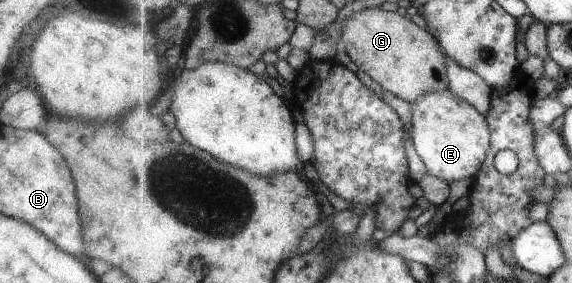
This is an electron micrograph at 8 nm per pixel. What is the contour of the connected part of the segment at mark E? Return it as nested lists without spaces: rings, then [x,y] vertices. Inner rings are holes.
[[[450,89],[428,92],[412,106],[412,144],[427,168],[427,173],[447,182],[478,178],[485,164],[492,134],[487,117],[469,101],[456,97]]]

